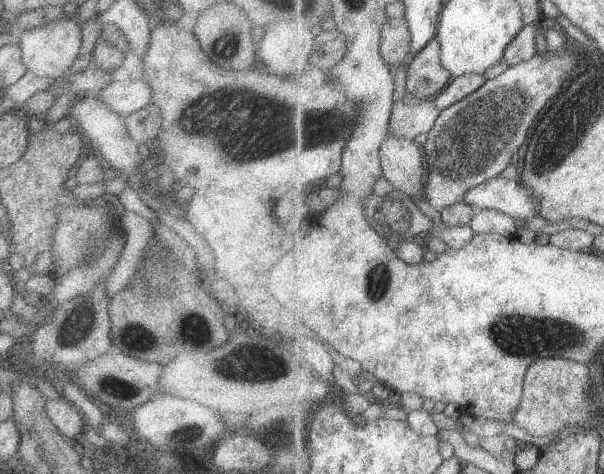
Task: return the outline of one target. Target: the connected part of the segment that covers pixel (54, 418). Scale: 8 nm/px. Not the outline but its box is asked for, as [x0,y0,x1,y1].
[45,398,83,441]

